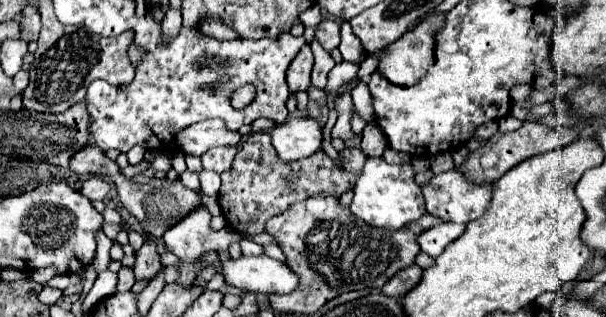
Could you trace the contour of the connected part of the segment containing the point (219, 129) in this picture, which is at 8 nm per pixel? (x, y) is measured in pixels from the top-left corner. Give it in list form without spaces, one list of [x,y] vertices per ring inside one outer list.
[[[202,120],[198,124],[192,124],[188,128],[182,128],[178,134],[178,146],[186,148],[184,152],[190,152],[194,156],[202,156],[208,148],[214,148],[214,146],[226,146],[226,144],[232,144],[236,146],[238,140],[242,138],[240,132],[232,132],[224,126],[222,120]]]

